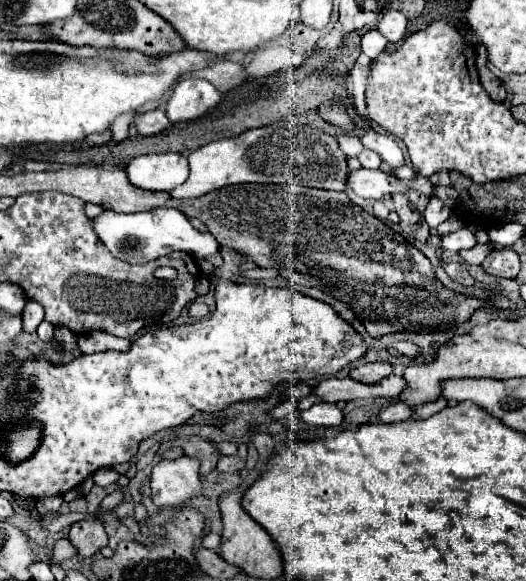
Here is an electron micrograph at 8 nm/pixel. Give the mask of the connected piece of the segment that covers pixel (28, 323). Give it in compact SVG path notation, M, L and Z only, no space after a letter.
M28 299L28 301L26 301L26 307L24 307L24 311L22 311L22 319L24 319L24 331L28 331L28 333L36 331L36 327L38 327L38 325L42 323L42 319L44 319L44 309L42 309L42 305Z

